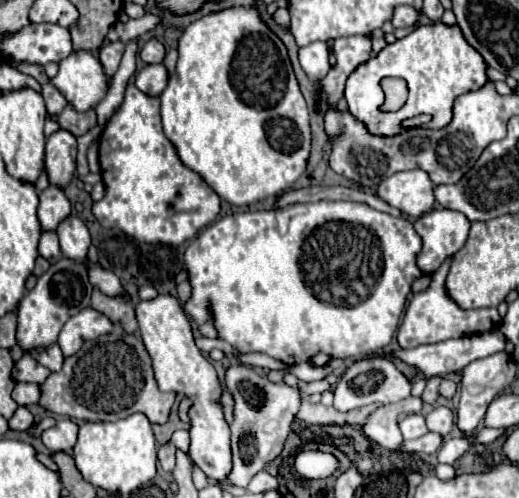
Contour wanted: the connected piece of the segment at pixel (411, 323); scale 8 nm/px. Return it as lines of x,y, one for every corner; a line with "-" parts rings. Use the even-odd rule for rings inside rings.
447,259
431,275
429,289
413,295
413,299
409,301
409,307
405,309
405,317
403,317
399,331
397,331
397,341
399,341
401,349
413,349
413,347
419,347
425,343
439,343
439,341
455,339
455,337
461,337
467,333
485,333
485,331
493,331
499,327
501,317
495,307
477,309
477,311
463,311
455,301
449,299
445,285
443,285
447,271
449,271
449,265
451,265
451,259

